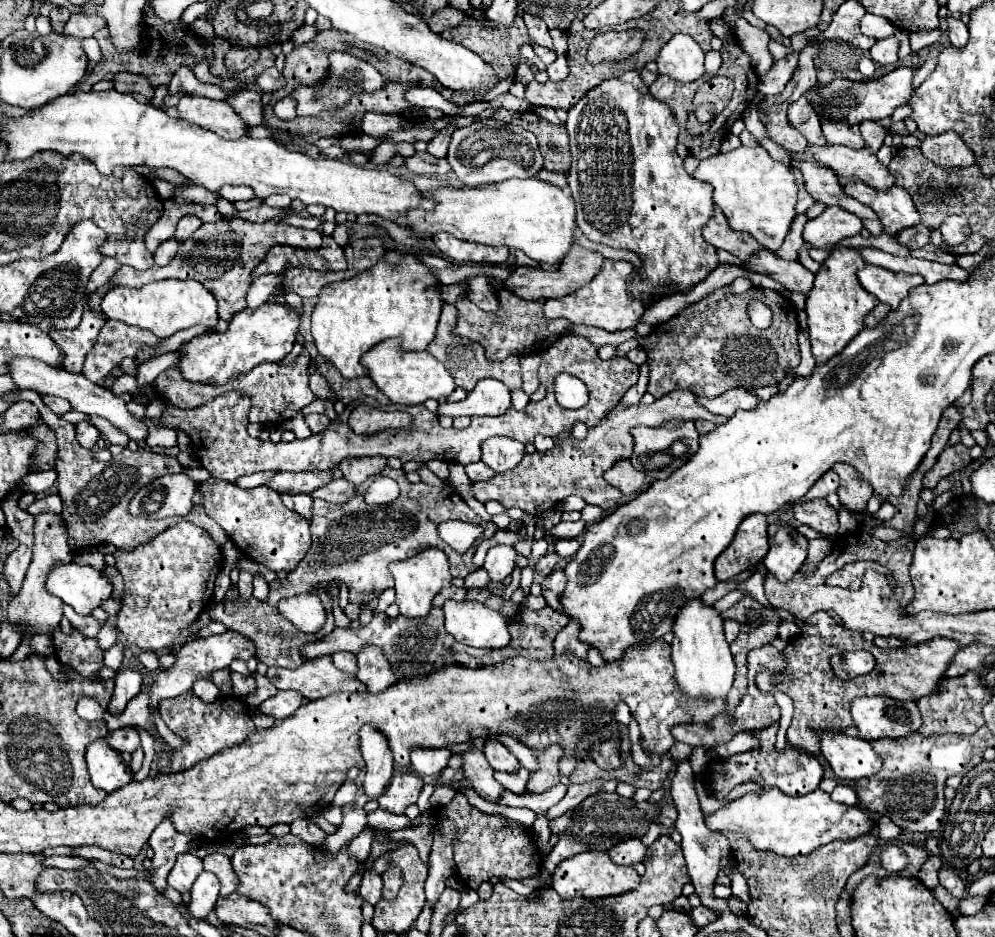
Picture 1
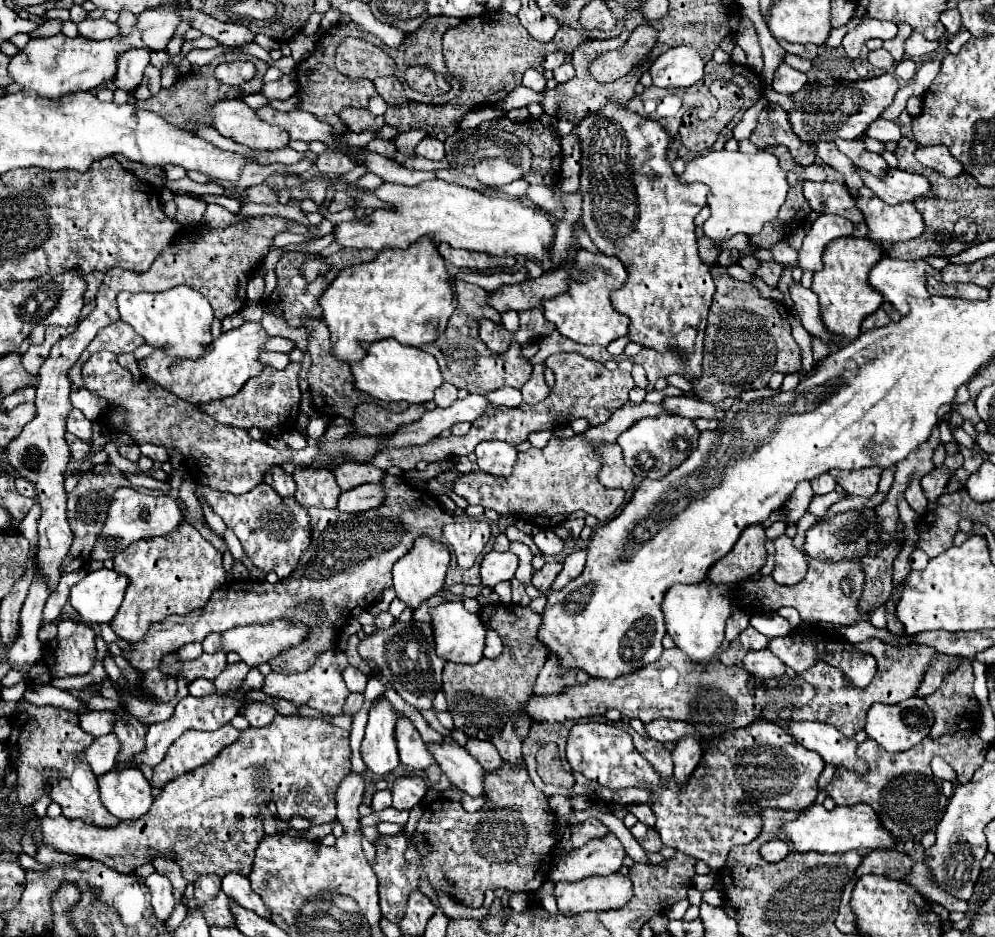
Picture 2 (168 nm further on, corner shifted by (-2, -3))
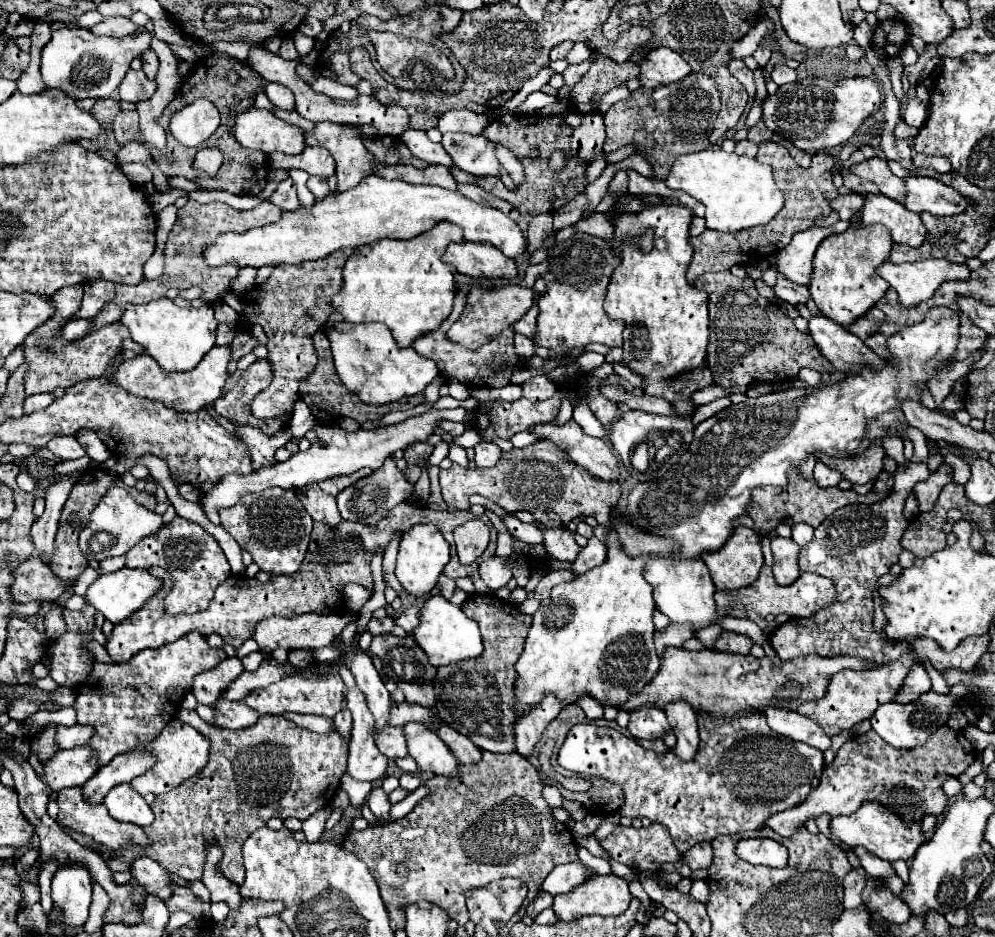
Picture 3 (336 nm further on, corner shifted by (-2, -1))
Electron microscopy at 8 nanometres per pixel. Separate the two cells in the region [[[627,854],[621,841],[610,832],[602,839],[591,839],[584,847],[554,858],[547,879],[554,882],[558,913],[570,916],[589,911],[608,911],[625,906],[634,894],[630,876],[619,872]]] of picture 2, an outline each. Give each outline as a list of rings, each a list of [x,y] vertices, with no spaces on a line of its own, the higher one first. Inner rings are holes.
[[[610,832],[602,839],[591,839],[584,847],[554,858],[547,879],[557,884],[576,882],[590,875],[611,875],[621,869],[627,854],[621,841]]]
[[[619,871],[606,876],[590,875],[576,882],[554,884],[558,913],[565,916],[619,909],[633,898],[633,894],[630,876]]]

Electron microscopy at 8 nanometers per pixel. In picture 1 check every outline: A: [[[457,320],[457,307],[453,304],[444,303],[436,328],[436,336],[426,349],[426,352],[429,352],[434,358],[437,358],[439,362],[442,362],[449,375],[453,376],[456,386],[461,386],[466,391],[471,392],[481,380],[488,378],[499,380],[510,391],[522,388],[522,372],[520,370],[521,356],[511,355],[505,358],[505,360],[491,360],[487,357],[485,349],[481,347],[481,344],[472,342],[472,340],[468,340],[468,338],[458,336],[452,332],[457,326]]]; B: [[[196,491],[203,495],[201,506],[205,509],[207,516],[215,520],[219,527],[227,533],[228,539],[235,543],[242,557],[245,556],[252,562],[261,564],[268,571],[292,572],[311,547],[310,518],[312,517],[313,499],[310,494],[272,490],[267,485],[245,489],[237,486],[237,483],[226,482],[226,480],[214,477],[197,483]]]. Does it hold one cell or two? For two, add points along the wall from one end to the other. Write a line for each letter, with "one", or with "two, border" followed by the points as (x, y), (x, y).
A: one
B: two, border (279, 491), (280, 500), (287, 507), (309, 519)

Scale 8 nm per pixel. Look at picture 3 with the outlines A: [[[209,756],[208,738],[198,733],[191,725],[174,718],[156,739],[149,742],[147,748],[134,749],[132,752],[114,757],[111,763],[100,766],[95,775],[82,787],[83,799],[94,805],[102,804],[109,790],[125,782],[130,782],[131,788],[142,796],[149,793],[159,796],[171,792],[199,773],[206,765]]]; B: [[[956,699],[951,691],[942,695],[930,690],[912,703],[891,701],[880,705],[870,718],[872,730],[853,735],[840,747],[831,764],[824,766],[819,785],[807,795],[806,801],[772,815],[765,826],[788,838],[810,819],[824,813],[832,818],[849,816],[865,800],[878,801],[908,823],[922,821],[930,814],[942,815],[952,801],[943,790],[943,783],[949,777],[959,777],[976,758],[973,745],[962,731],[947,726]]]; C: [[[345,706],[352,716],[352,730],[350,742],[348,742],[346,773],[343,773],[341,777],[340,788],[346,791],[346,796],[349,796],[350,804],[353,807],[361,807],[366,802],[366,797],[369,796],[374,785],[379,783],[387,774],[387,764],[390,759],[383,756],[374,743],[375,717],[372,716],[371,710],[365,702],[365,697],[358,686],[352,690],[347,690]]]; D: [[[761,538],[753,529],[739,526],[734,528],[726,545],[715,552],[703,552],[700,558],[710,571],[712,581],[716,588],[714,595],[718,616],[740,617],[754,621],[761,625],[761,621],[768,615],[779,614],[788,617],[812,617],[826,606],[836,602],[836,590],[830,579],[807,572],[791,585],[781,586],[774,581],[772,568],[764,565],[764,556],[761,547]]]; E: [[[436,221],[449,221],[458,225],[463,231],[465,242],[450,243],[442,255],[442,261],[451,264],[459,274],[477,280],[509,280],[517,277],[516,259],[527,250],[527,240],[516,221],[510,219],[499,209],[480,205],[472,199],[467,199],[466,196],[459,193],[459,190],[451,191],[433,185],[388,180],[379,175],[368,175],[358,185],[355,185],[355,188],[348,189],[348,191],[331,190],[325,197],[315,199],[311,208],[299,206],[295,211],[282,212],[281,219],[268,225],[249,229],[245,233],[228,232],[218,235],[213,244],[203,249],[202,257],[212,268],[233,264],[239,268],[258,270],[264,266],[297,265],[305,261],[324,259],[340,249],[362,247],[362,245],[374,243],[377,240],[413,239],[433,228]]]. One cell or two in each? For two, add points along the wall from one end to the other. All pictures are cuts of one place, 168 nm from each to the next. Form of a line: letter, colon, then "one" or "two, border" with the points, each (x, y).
A: two, border (147, 748), (154, 757), (154, 763), (129, 781)
B: two, border (946, 726), (939, 727), (922, 744), (911, 748), (896, 748), (872, 730)
C: two, border (346, 773), (357, 780), (369, 781), (373, 785)
D: two, border (763, 563), (758, 575), (749, 584), (736, 589), (716, 591)
E: two, border (465, 242), (490, 242), (515, 260)

